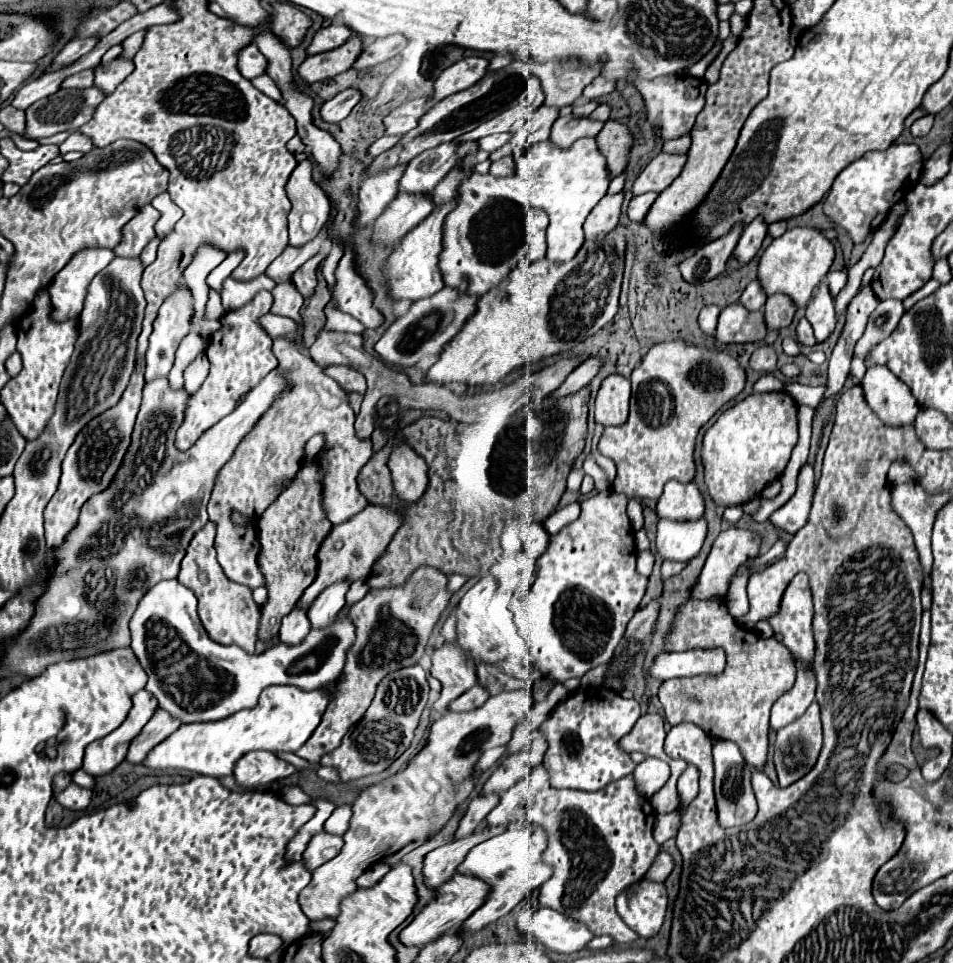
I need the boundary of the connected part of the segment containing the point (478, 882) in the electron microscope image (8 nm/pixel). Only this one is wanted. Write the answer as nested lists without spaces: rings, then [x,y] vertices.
[[[456,873],[450,881],[446,881],[444,885],[438,887],[434,901],[430,901],[422,909],[422,913],[416,915],[416,919],[400,933],[400,941],[404,945],[420,945],[420,947],[434,941],[436,937],[440,937],[440,933],[448,933],[448,929],[458,927],[460,921],[466,921],[476,909],[480,909],[488,893],[490,893],[490,885],[486,881],[482,881],[480,877]]]

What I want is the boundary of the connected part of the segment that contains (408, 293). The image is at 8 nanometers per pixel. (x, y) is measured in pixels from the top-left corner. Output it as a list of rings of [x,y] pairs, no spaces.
[[[458,193],[454,195],[454,199],[450,203],[438,207],[420,225],[416,225],[402,239],[402,243],[394,249],[394,253],[388,257],[386,271],[388,271],[388,277],[390,277],[390,295],[392,295],[392,299],[396,299],[396,301],[400,301],[400,299],[418,301],[418,299],[434,295],[436,291],[440,291],[444,287],[442,285],[442,273],[438,269],[438,255],[442,253],[444,219],[456,207],[456,199],[458,199]]]

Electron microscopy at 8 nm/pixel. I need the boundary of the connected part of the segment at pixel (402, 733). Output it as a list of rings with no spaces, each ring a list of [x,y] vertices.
[[[420,665],[388,673],[380,681],[376,697],[372,699],[372,705],[368,707],[364,717],[346,733],[338,749],[320,759],[320,765],[336,767],[340,771],[342,781],[356,781],[360,777],[376,775],[388,769],[392,761],[398,759],[410,747],[422,709],[428,701],[428,689],[430,687],[426,681],[426,673]]]

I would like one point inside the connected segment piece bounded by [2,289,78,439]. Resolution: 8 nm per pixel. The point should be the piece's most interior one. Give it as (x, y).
(45, 347)

